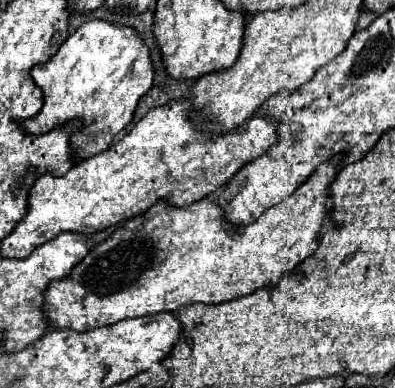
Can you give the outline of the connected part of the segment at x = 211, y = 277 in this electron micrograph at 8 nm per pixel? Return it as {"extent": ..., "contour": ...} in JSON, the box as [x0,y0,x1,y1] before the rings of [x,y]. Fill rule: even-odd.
{"extent":[44,157,340,331],"contour":[[[340,157],[320,165],[316,173],[286,201],[270,207],[252,225],[240,229],[236,225],[228,225],[218,203],[208,203],[212,201],[208,197],[182,209],[170,207],[164,201],[156,203],[152,211],[118,225],[104,243],[88,251],[88,255],[70,271],[66,279],[58,279],[48,285],[44,291],[44,317],[48,319],[48,325],[56,329],[72,327],[74,331],[98,329],[104,325],[114,325],[122,319],[176,311],[182,305],[226,303],[276,283],[280,277],[296,269],[308,255],[312,255],[318,243],[320,223],[324,223],[330,207],[328,187],[330,179],[336,177],[336,165],[340,165]]]}

